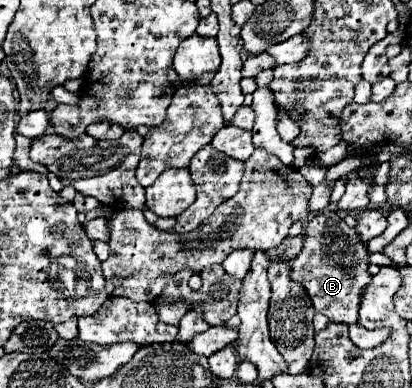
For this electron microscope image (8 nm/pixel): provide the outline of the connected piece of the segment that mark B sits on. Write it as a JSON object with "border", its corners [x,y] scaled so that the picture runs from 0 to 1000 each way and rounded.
{"border":[[[816,541],[777,546],[762,557],[738,593],[738,639],[709,675],[709,716],[733,727],[767,804],[796,814],[806,830],[840,830],[850,840],[850,876],[874,897],[908,897],[927,887],[947,856],[888,851],[864,840],[869,768],[898,727],[893,701],[893,644],[859,613],[859,593],[820,557]]]}

